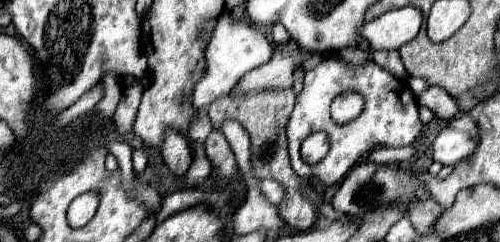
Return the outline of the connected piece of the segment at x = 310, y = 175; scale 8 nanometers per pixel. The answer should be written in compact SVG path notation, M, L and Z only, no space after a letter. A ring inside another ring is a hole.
M324 59L314 69L304 73L304 87L296 97L294 111L286 125L294 173L304 179L316 179L324 185L334 185L336 181L340 181L352 169L352 165L358 163L374 147L406 147L414 143L420 131L422 123L418 119L416 97L410 93L404 81L392 77L388 71L380 69L372 61L364 65L354 65L338 59ZM352 89L366 97L364 113L346 125L336 125L328 115L328 105L338 93ZM394 107L396 113L390 113ZM316 131L326 131L330 135L330 151L318 165L306 165L300 157L300 145L310 133Z

